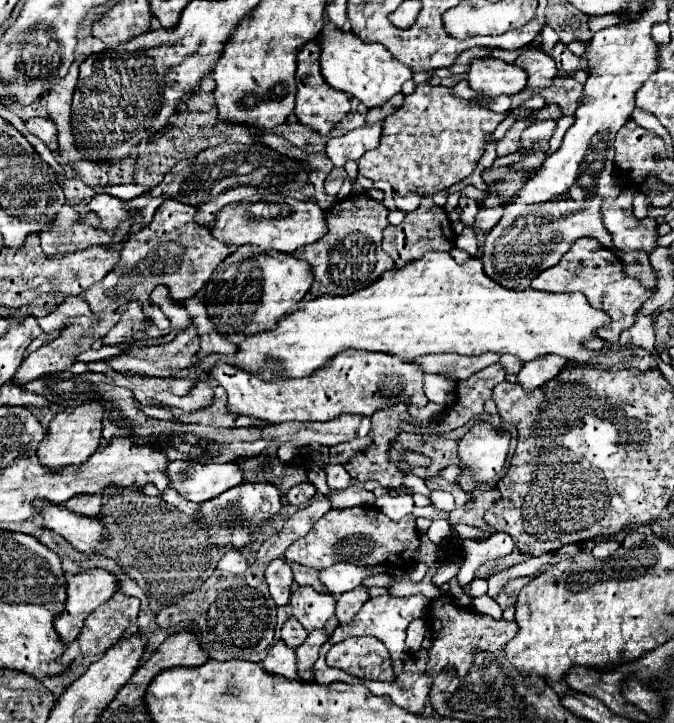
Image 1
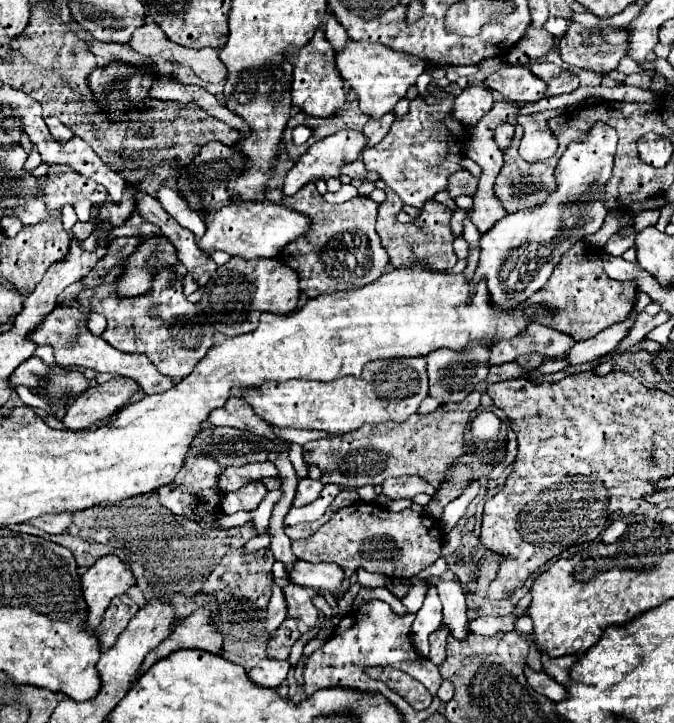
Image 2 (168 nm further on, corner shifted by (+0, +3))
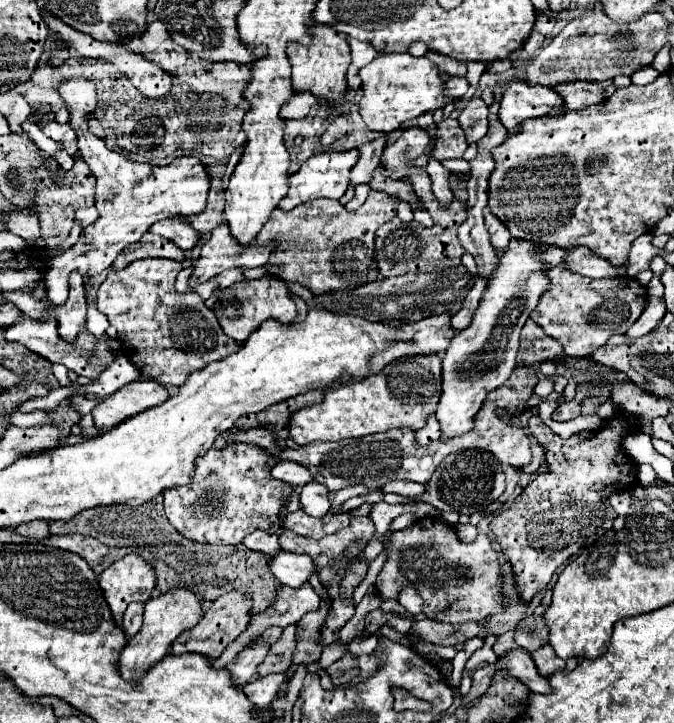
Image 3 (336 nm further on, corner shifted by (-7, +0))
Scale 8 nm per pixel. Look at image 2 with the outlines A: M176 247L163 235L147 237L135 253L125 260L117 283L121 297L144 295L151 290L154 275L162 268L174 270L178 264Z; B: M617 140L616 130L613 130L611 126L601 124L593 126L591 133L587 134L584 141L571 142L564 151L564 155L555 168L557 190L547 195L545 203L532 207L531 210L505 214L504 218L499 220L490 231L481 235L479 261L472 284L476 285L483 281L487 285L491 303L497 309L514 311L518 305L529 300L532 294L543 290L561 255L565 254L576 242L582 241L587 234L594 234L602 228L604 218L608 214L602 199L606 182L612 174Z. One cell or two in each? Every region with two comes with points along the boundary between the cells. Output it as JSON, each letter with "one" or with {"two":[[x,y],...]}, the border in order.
{"A":"one","B":"one"}

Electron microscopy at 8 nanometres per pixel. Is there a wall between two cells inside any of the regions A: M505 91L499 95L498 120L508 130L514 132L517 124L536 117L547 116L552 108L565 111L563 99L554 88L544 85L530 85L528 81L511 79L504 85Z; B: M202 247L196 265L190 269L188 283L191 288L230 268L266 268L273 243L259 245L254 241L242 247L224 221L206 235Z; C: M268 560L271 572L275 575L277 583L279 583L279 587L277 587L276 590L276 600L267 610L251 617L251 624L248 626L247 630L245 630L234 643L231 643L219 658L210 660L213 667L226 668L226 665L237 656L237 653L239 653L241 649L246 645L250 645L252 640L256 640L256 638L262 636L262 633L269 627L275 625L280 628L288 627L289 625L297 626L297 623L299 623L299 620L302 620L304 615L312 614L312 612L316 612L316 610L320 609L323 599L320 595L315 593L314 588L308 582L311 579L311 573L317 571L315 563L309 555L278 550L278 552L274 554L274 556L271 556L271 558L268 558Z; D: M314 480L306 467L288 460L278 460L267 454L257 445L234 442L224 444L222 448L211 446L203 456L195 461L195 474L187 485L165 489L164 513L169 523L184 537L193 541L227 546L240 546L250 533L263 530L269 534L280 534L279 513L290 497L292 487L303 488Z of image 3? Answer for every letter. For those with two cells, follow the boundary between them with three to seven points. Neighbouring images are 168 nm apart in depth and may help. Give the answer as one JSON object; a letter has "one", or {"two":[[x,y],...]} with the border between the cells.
{"A":"one","B":"one","C":{"two":[[307,582],[298,587],[285,584],[279,585]]},"D":{"two":[[278,460],[271,469],[271,475],[292,486]]}}

